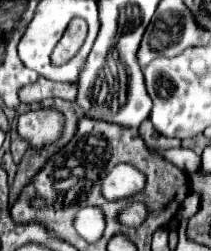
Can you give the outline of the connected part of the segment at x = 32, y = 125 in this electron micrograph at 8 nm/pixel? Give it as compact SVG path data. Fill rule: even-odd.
M51 109L29 111L19 117L17 131L21 137L29 141L31 147L41 149L45 143L51 143L59 137L63 129L63 115Z

